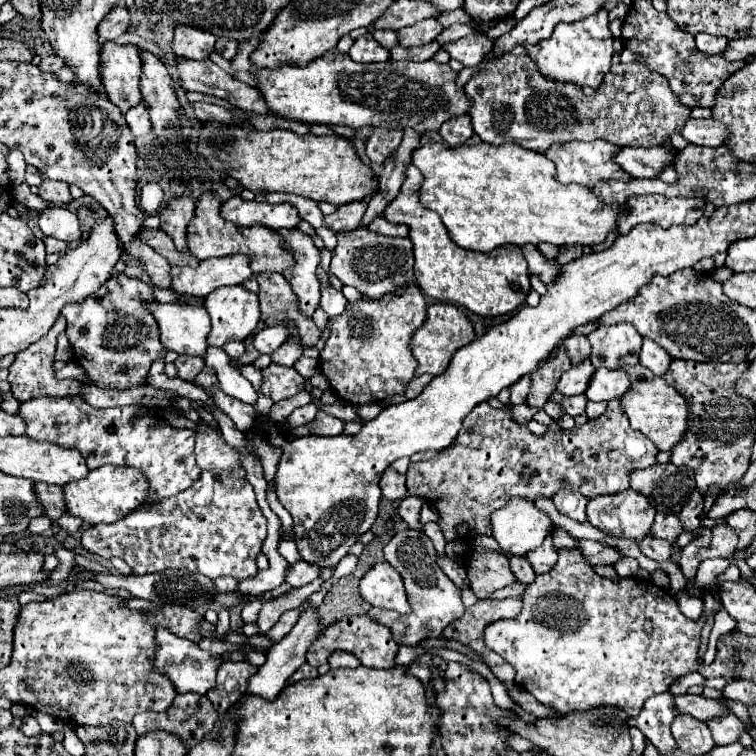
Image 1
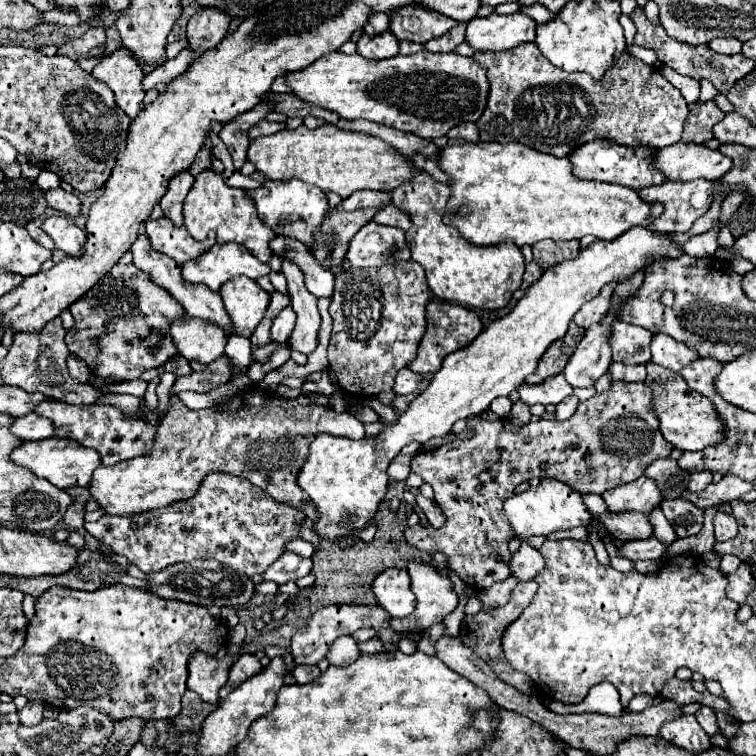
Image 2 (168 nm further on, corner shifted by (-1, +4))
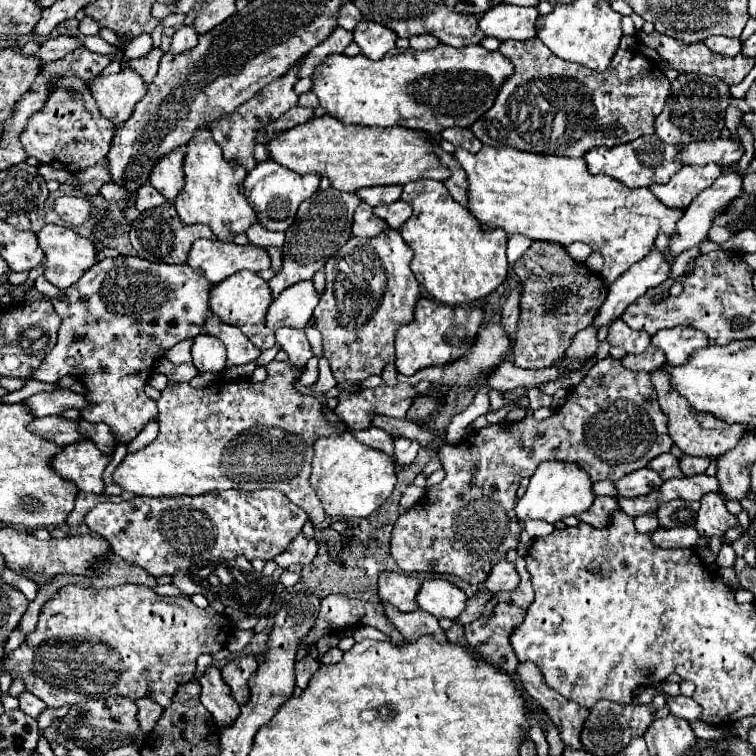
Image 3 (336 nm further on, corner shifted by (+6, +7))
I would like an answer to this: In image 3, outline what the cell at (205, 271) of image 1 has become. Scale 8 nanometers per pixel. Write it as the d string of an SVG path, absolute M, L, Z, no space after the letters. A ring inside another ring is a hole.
M196 240L188 256L188 266L200 268L212 284L218 284L244 268L252 272L268 270L270 256L266 248L256 244L238 246L234 242Z

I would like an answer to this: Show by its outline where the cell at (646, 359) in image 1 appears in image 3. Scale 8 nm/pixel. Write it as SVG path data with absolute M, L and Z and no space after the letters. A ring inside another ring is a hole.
M678 326L670 330L660 330L652 338L652 344L666 352L666 360L672 366L680 366L690 358L694 350L708 346L708 336L696 328Z

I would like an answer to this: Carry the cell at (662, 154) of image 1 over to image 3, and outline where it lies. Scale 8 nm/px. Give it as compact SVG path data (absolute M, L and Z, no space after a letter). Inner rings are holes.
M718 138L710 142L692 142L682 148L678 160L684 164L704 166L708 162L718 164L720 168L736 166L744 154L744 146L740 140L734 138Z

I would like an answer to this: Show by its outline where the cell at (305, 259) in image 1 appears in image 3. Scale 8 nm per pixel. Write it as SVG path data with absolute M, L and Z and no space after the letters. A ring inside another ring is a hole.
M280 328L276 330L276 342L282 344L282 350L288 354L288 362L296 368L302 370L306 368L308 360L314 356L308 344L308 338L304 330L296 328Z

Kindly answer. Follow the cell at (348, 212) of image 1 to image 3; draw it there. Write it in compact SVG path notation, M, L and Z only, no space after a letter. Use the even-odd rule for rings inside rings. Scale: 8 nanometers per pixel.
M374 186L374 188L364 188L356 192L364 202L370 206L380 206L380 204L392 204L400 200L402 186Z

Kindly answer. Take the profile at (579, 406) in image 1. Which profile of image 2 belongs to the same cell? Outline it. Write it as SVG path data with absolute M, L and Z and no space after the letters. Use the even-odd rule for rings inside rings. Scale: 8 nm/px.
M563 373L543 381L541 385L519 385L519 397L521 401L525 401L527 405L559 405L561 401L565 401L567 397L573 395L573 387L569 387L569 383L565 381Z

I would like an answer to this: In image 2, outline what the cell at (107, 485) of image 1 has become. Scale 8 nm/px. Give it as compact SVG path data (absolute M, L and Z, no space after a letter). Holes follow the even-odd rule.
M249 387L233 399L203 411L191 411L183 403L177 403L161 419L151 455L127 459L111 467L101 465L95 469L87 491L105 515L133 515L189 499L197 491L201 479L211 471L243 475L273 501L303 511L309 527L301 527L299 537L317 547L319 537L311 529L315 507L305 491L295 485L295 477L305 463L315 433L361 439L365 429L349 411L337 413L331 407L305 407L295 399L283 399L277 393L259 391L257 387Z

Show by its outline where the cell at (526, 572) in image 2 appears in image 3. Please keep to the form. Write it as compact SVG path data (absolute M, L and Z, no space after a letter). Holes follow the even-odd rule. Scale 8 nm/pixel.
M502 560L492 568L490 576L484 580L484 588L492 594L508 592L508 590L514 590L518 582L520 582L520 576L516 572L516 566L508 560Z

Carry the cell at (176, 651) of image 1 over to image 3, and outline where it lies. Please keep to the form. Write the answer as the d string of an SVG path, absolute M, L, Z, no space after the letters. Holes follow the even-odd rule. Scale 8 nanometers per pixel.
M210 666L204 676L198 680L198 684L202 686L202 704L204 708L214 716L214 722L218 724L218 728L230 726L238 714L240 714L240 706L238 702L232 698L226 682L220 676L220 670Z

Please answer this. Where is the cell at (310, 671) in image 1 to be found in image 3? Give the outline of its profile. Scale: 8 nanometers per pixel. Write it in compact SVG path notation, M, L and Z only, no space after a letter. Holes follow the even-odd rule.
M306 656L306 658L298 660L296 662L296 686L300 686L304 690L318 668L320 668L320 664L312 656Z

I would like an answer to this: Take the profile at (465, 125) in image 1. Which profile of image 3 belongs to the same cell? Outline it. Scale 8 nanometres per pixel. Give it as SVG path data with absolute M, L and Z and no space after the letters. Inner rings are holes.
M448 128L448 130L444 130L444 134L440 134L444 140L448 140L448 142L452 142L456 148L460 146L460 148L466 148L468 152L472 152L472 154L476 154L476 152L480 152L480 148L484 146L472 132L470 132L470 128Z

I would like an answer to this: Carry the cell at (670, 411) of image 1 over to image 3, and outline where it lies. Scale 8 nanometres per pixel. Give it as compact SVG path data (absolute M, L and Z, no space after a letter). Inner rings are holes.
M662 370L652 372L652 384L658 392L658 402L664 410L664 414L670 418L668 420L668 432L670 438L674 440L674 444L690 456L706 456L706 458L720 458L722 454L726 454L728 450L732 450L740 438L746 434L748 426L740 426L740 424L728 424L722 422L718 418L714 418L712 414L700 414L696 410L692 410L692 406L688 404L688 400L684 400L684 396L680 396L676 390L672 390L670 386L670 376Z

